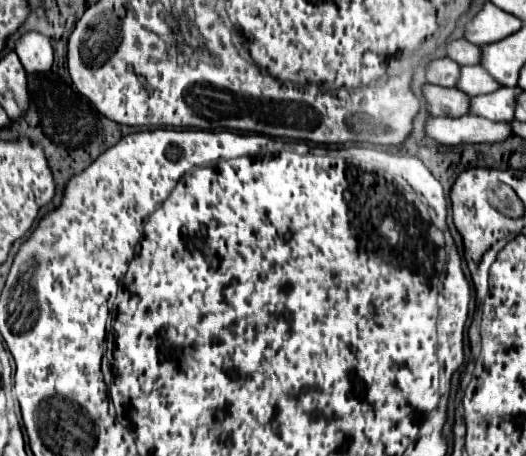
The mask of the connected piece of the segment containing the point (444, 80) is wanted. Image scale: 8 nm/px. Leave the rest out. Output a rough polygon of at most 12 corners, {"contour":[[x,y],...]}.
{"contour":[[451,58],[433,60],[427,80],[437,86],[455,86],[461,66]]}

